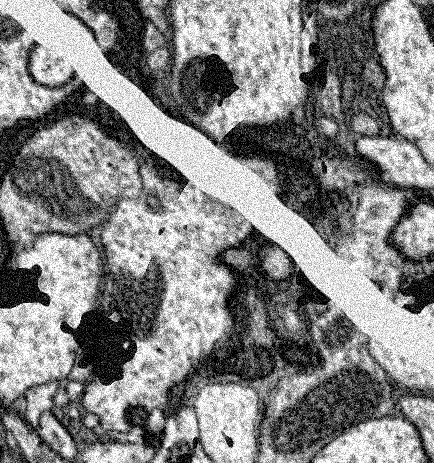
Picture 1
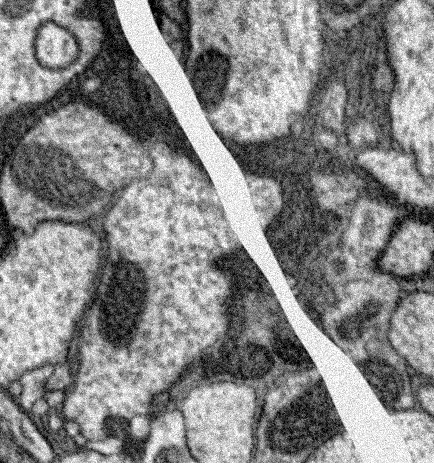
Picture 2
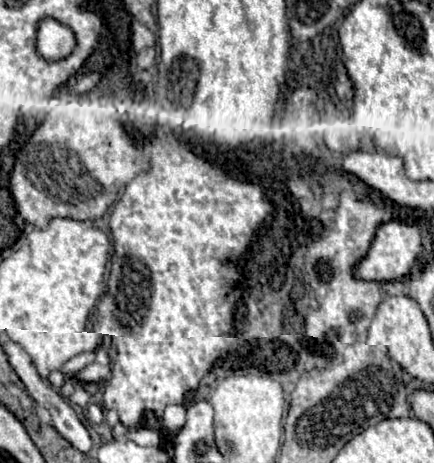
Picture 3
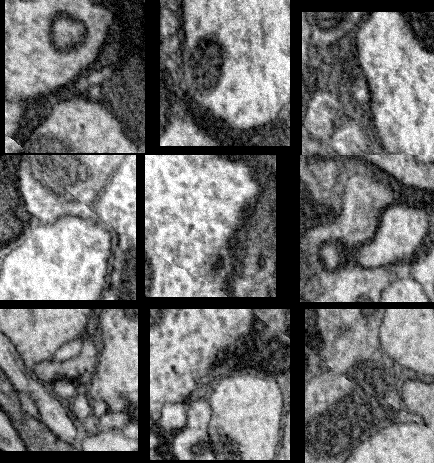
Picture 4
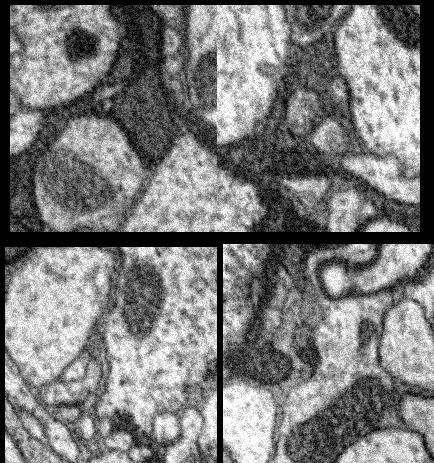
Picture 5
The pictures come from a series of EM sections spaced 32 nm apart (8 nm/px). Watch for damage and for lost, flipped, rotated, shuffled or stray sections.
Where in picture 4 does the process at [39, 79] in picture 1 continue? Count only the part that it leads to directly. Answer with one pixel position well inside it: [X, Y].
[66, 33]

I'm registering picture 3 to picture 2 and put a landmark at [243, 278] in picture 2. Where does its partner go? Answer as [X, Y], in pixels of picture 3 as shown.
[244, 276]

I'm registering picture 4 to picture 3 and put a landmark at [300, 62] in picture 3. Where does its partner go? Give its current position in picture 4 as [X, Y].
[321, 68]

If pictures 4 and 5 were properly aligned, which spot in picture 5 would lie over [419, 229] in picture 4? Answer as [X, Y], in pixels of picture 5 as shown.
[422, 254]

